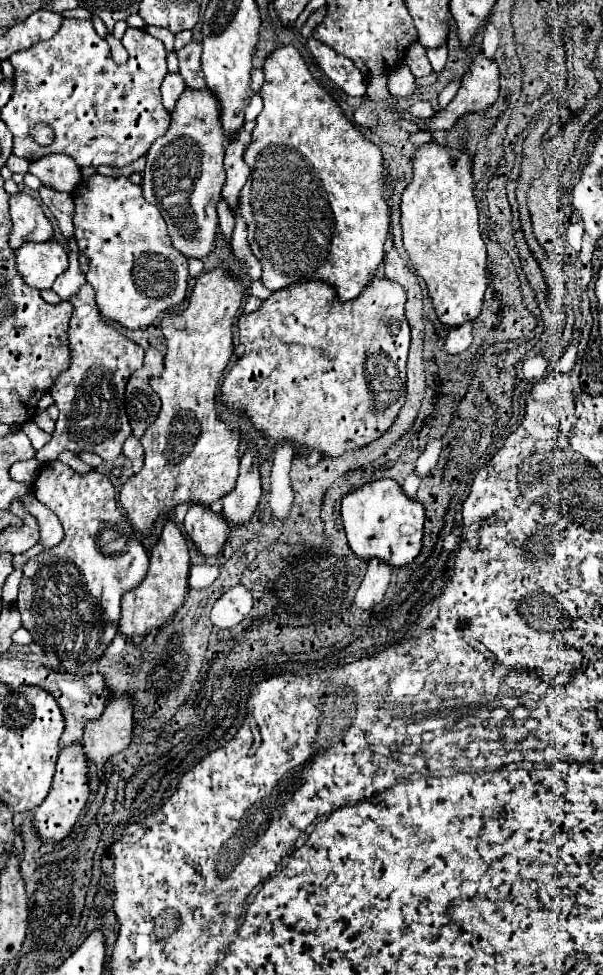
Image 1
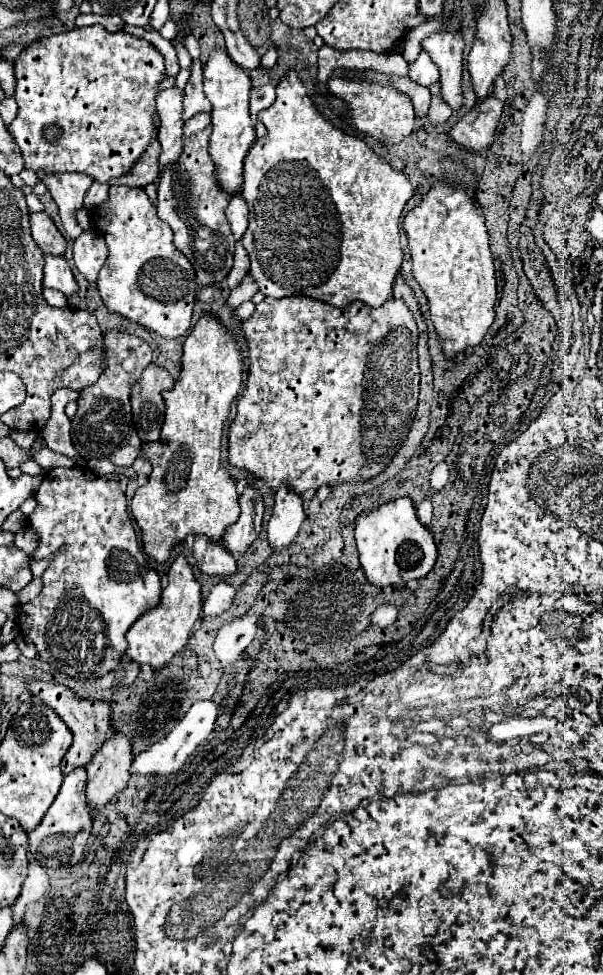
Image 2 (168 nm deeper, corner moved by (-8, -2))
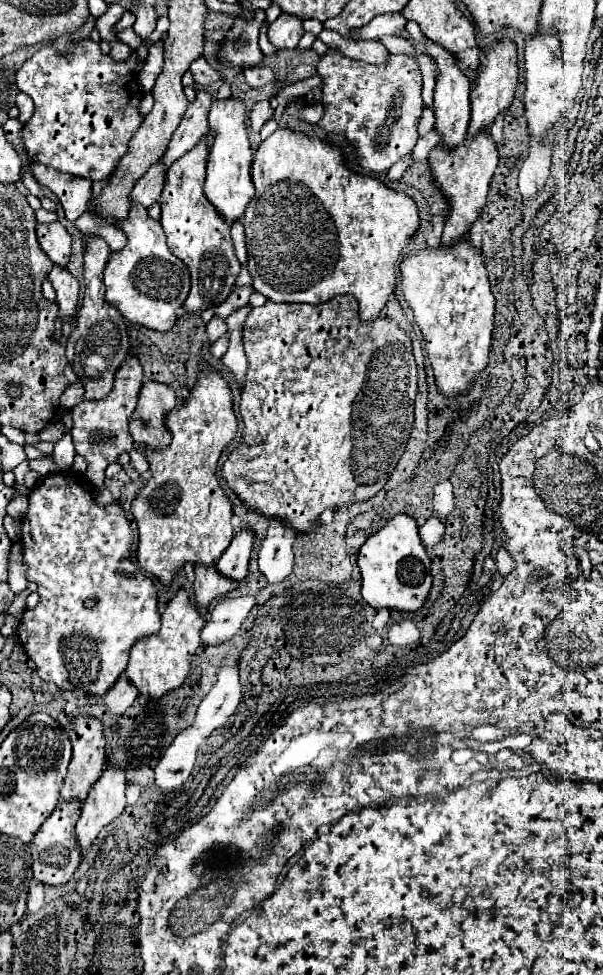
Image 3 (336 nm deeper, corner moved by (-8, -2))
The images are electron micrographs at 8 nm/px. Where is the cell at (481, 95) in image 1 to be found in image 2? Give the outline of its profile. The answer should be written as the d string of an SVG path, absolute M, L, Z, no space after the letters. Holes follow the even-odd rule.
M489 93L487 99L477 103L453 125L453 129L449 131L451 139L473 151L487 151L489 145L493 143L493 133L503 113L503 107L505 101Z

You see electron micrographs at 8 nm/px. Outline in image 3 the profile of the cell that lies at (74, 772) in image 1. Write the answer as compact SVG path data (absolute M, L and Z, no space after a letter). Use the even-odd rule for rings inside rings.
M61 801L57 809L51 813L51 817L41 825L37 831L33 843L31 843L31 855L33 855L33 877L35 881L43 885L65 885L73 873L77 871L81 863L79 845L75 845L75 823L79 819L79 805L75 801Z

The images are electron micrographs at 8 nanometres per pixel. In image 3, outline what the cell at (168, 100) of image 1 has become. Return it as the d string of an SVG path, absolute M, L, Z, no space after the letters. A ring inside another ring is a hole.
M157 161L155 165L151 165L149 173L145 173L137 181L137 187L131 191L131 203L133 205L137 203L149 209L159 199L163 185L165 185L165 171L163 171L163 165Z

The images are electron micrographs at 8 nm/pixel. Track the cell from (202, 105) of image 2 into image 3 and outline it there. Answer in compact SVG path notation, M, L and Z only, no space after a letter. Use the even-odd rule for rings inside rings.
M197 91L197 99L193 103L189 103L183 121L179 125L179 129L175 131L175 137L171 139L171 145L167 147L167 153L163 155L161 163L165 167L165 171L173 165L173 161L177 161L183 153L187 153L189 149L193 149L203 135L209 133L209 107L211 107L211 95L207 91Z

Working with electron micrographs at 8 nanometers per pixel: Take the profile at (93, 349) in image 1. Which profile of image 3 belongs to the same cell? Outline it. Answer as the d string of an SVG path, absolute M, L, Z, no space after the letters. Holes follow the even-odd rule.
M125 361L117 371L113 389L111 389L111 393L109 393L109 397L105 401L99 401L95 405L85 401L85 403L77 403L73 407L71 437L73 437L75 453L85 457L85 461L87 461L87 473L85 475L91 479L93 487L103 487L105 467L109 463L115 463L119 453L133 449L135 441L133 441L131 433L129 433L129 421L131 421L131 415L135 411L141 385L143 385L143 369L141 369L141 365L135 365L135 361L133 363Z

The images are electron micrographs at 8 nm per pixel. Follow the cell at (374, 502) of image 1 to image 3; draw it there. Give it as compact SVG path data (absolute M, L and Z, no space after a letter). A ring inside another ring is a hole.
M393 517L381 531L371 535L359 549L357 563L363 577L361 597L373 609L389 609L401 613L413 613L427 601L433 577L429 571L431 559L421 545L419 529L413 517Z

